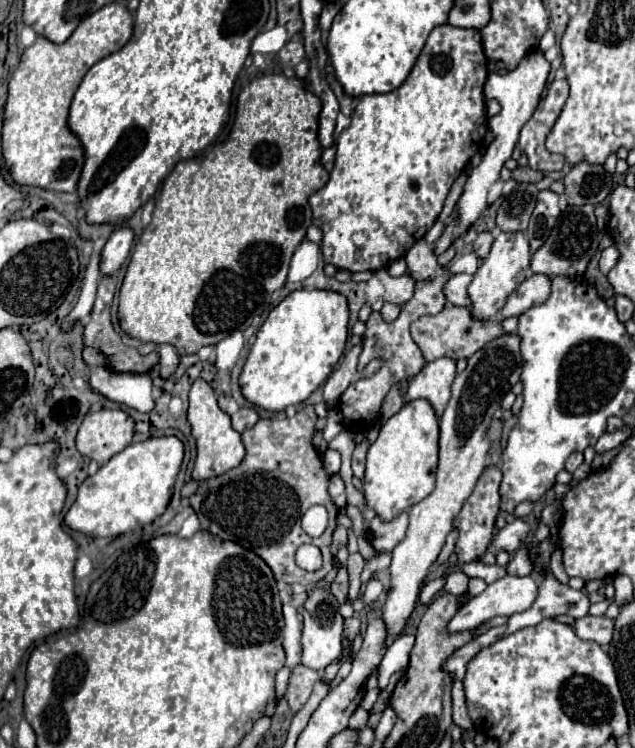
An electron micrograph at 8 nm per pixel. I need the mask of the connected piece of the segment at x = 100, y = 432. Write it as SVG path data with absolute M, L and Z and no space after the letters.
M100 409L88 413L78 429L76 447L84 457L104 465L112 455L132 443L134 425L134 419L122 409Z

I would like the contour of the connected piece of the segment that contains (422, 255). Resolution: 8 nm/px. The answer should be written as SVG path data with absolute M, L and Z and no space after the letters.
M416 241L408 253L404 255L406 263L408 263L408 273L414 277L414 281L420 281L420 279L432 279L438 271L438 257L434 253L434 249L424 241Z

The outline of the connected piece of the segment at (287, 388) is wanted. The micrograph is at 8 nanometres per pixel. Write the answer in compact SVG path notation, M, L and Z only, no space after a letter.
M298 289L286 295L280 305L276 305L264 325L258 329L256 343L252 345L248 359L240 373L240 389L242 395L252 403L266 411L284 411L288 405L298 405L308 399L308 395L318 389L330 375L330 371L340 361L346 339L348 339L348 301L344 295L336 295L336 291L320 291L320 289Z

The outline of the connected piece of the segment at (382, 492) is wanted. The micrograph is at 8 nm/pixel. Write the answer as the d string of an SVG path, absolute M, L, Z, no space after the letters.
M426 399L406 403L380 427L378 439L368 449L364 495L368 507L372 507L384 521L394 519L400 511L410 509L432 493L438 463L438 437L438 419Z

